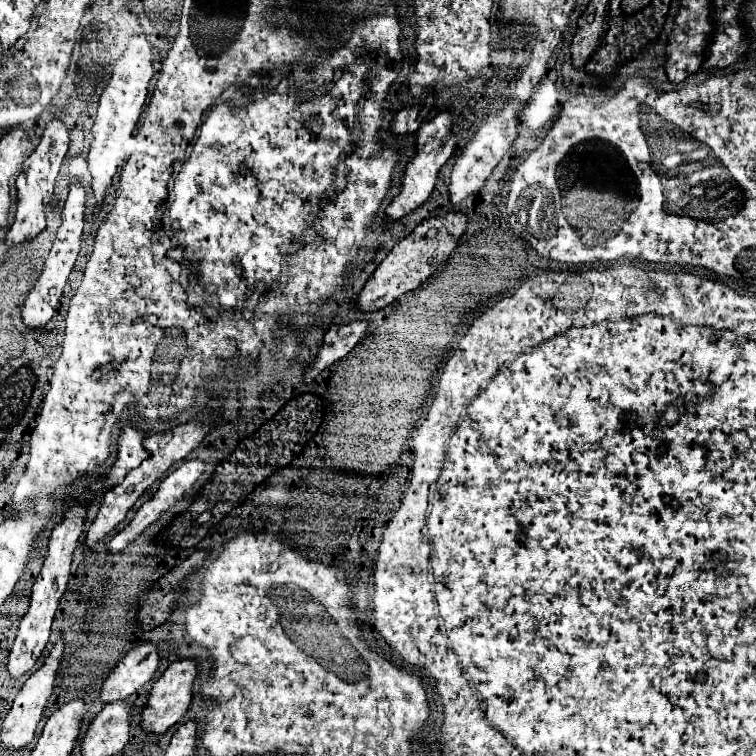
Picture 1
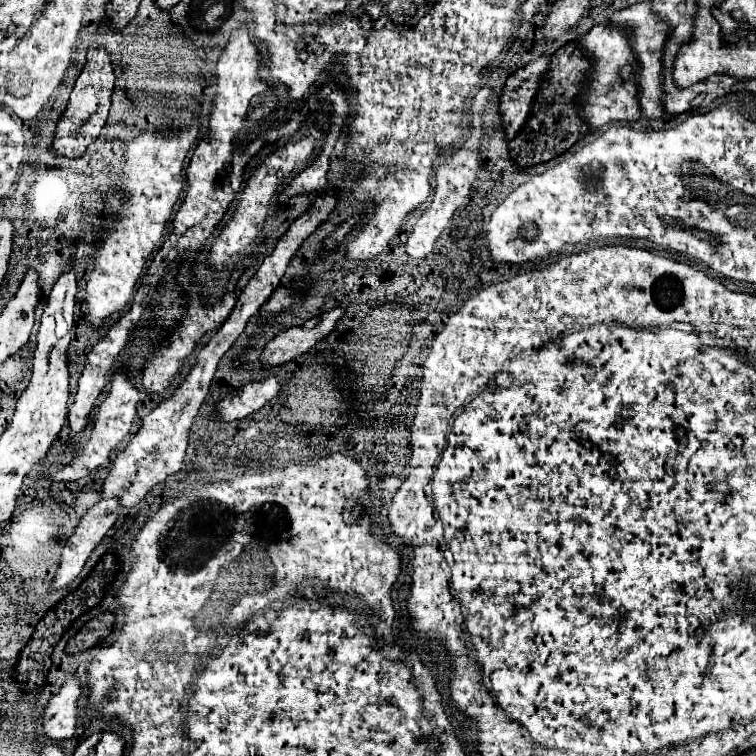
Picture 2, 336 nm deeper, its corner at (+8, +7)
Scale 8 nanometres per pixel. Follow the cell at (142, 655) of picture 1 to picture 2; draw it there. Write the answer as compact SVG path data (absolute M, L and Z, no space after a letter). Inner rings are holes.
M71 677L63 683L61 691L53 695L43 713L43 731L53 741L65 741L75 735L77 725L77 703L83 695L83 687L79 685L79 677Z

